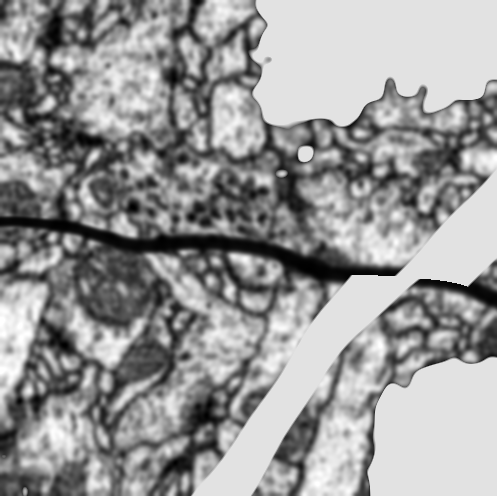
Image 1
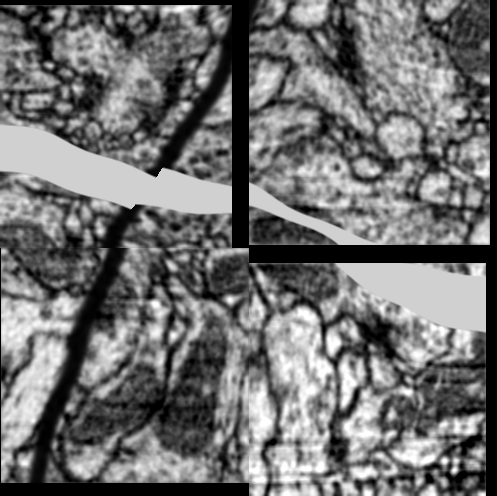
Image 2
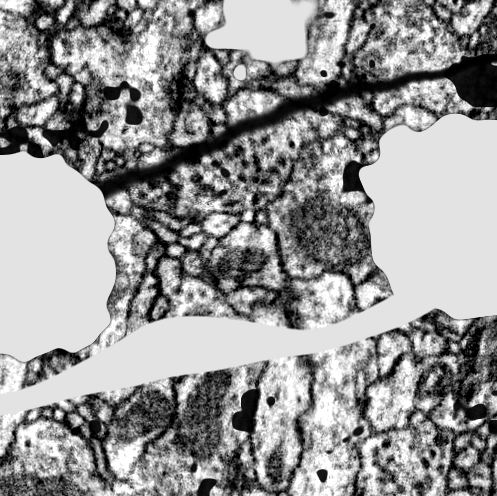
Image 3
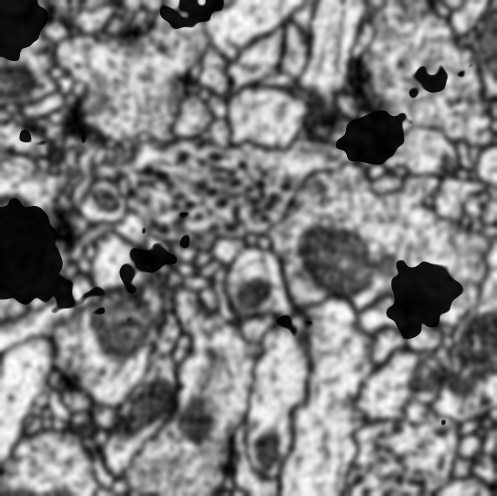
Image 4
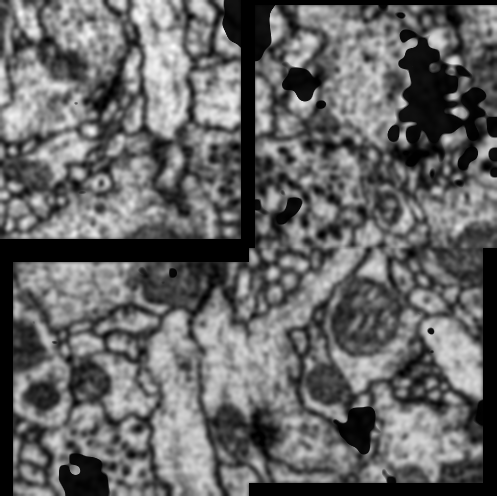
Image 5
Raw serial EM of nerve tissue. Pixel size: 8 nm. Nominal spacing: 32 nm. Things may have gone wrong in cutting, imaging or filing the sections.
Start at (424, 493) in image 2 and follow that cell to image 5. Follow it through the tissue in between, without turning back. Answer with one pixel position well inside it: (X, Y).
(29, 453)

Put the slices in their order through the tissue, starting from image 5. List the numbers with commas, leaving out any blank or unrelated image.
5, 1, 4, 3, 2

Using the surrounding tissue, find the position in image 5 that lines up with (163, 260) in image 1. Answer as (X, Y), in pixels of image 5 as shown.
(321, 281)

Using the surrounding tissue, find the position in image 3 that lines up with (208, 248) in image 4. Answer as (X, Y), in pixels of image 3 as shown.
(200, 221)

